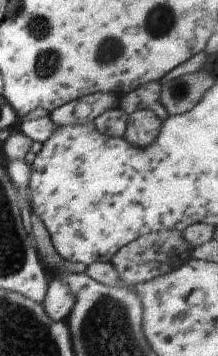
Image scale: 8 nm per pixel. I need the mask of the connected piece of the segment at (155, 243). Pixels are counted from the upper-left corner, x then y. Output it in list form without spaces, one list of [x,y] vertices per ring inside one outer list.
[[[159,230],[157,232],[149,232],[141,238],[127,243],[123,248],[120,248],[112,256],[112,265],[119,274],[119,280],[127,286],[139,284],[154,278],[163,276],[165,272],[173,272],[175,268],[181,266],[181,262],[189,262],[193,259],[191,252],[195,250],[195,246],[189,246],[179,230]]]

